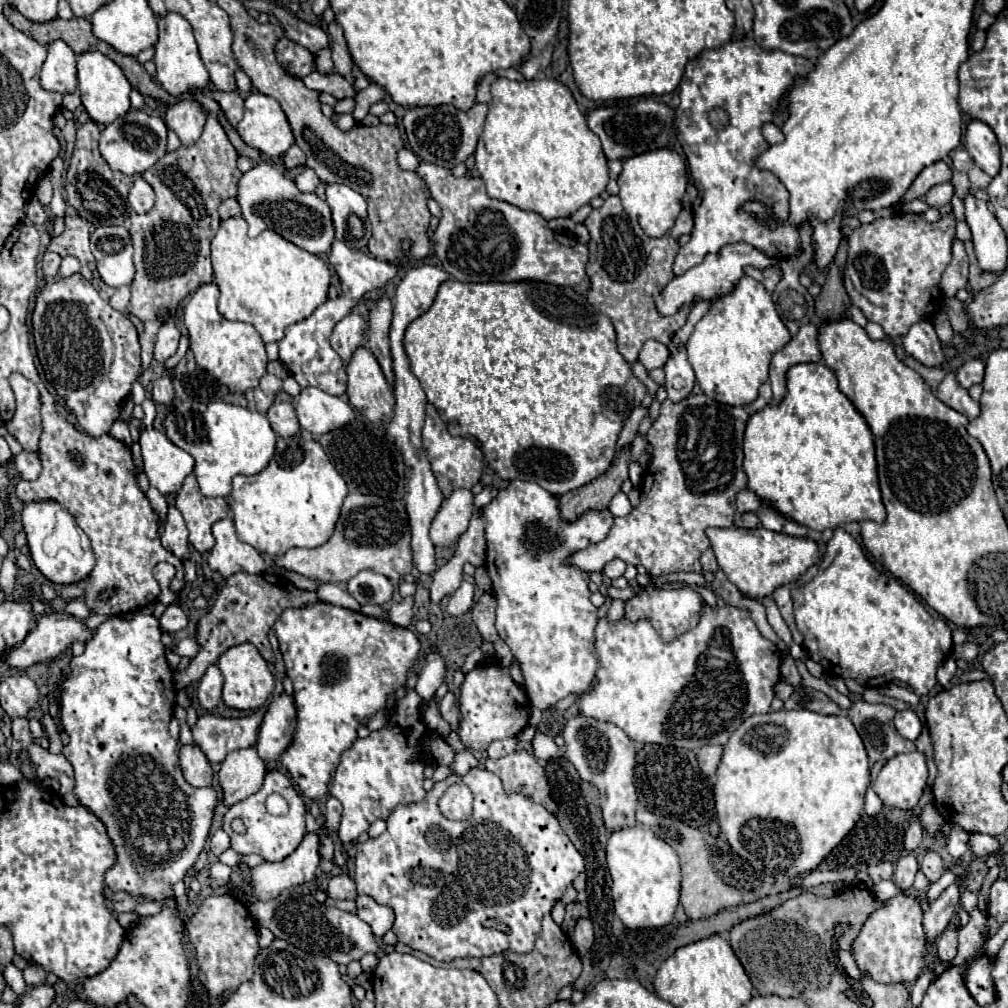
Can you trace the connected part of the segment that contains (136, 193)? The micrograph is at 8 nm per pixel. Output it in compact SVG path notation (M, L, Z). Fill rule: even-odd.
M137 178L131 192L129 192L129 204L133 206L133 210L137 214L145 214L153 208L155 204L155 192L153 188L143 180L143 178Z

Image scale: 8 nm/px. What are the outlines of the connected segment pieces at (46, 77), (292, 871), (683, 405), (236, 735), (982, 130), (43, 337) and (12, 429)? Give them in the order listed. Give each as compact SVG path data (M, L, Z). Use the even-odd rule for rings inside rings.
M55 40L49 44L47 60L41 68L41 86L59 94L69 94L77 90L77 68L75 52L63 42Z
M307 834L303 838L303 842L299 844L299 848L287 856L285 860L281 862L265 862L257 868L251 868L251 882L247 888L241 888L241 886L229 886L227 894L233 896L233 898L243 898L243 896L251 896L255 900L271 900L271 898L277 898L283 890L287 888L293 888L293 886L299 886L303 882L309 882L313 876L315 876L315 870L317 870L317 864L319 864L319 842L321 838L317 834Z
M691 394L685 400L673 404L665 400L661 404L659 416L647 432L647 442L653 446L653 460L643 474L641 486L641 502L627 516L615 518L611 532L599 544L591 544L585 550L579 550L571 556L571 562L585 570L603 570L603 566L619 558L625 564L645 566L651 576L663 576L671 572L697 572L707 582L713 580L711 572L705 572L699 564L701 552L709 548L709 538L705 536L705 528L709 526L733 526L735 516L735 496L741 488L747 486L743 472L743 434L745 424L749 420L749 412L743 406L727 406L705 394Z
M261 708L259 712L253 712L251 716L243 716L243 718L221 718L221 716L215 716L215 714L199 716L197 724L191 730L193 740L199 744L199 748L203 750L203 754L207 756L209 762L221 762L221 760L225 760L225 756L229 752L239 750L239 748L249 748L249 746L255 744L263 712L265 712L265 708Z
M971 120L965 132L965 142L967 142L965 148L971 154L973 162L989 176L995 176L1001 168L1001 158L997 136L989 128L989 124L981 120Z
M81 274L45 284L37 294L31 322L47 382L65 400L87 436L109 434L131 392L131 384L141 374L139 338L133 322L113 310ZM113 362L115 370L111 376Z
M13 374L11 386L15 392L16 410L13 418L3 428L23 446L23 450L37 452L41 436L41 414L39 414L39 391L33 382L21 374Z

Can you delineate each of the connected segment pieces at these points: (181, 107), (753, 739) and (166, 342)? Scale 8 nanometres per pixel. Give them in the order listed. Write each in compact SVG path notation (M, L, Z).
M183 100L167 108L165 124L179 136L183 146L193 146L203 132L205 112L201 110L199 102Z
M801 708L801 710L779 710L779 712L767 712L767 714L753 714L741 724L741 728L737 728L731 734L729 742L725 744L723 758L721 758L721 764L719 764L719 770L717 770L715 808L717 808L717 818L719 818L721 832L727 836L731 848L741 858L745 858L755 870L769 872L771 876L793 878L797 874L815 870L823 862L823 858L849 834L849 830L861 818L863 798L865 798L867 786L869 786L869 758L867 758L867 752L865 752L865 746L863 746L863 740L859 736L859 732L855 730L853 722L845 714L825 716L825 714L805 710L805 708Z
M169 318L157 334L157 342L155 342L155 360L157 362L165 362L169 356L173 356L177 352L177 344L179 344L181 332L175 326L175 320Z

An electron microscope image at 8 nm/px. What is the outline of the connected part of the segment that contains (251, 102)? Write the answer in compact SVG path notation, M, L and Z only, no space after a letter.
M261 92L247 96L245 116L237 124L237 132L245 144L267 156L281 156L295 144L293 130L281 104Z

